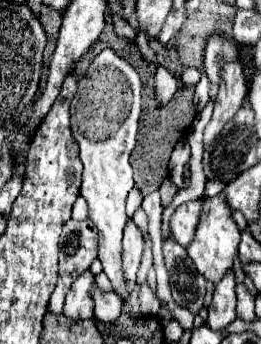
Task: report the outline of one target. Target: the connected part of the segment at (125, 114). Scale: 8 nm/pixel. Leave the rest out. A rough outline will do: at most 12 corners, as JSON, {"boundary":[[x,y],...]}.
{"boundary":[[110,48],[78,80],[72,138],[98,260],[122,292],[138,72]]}

